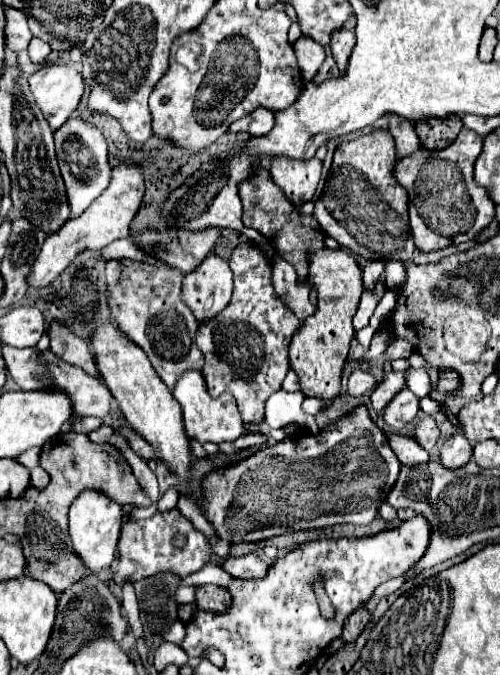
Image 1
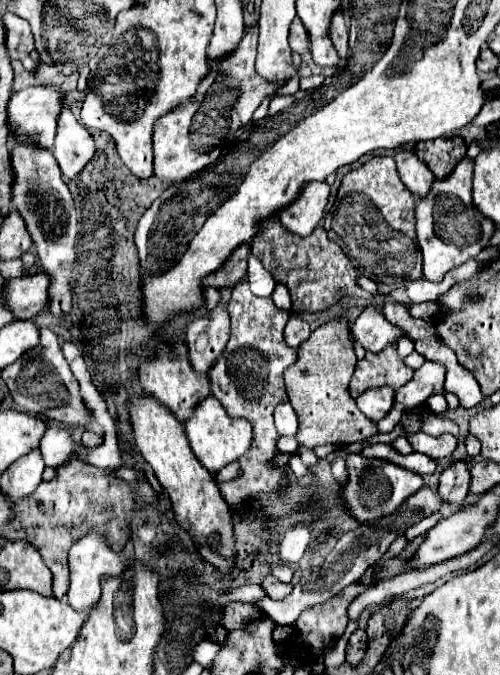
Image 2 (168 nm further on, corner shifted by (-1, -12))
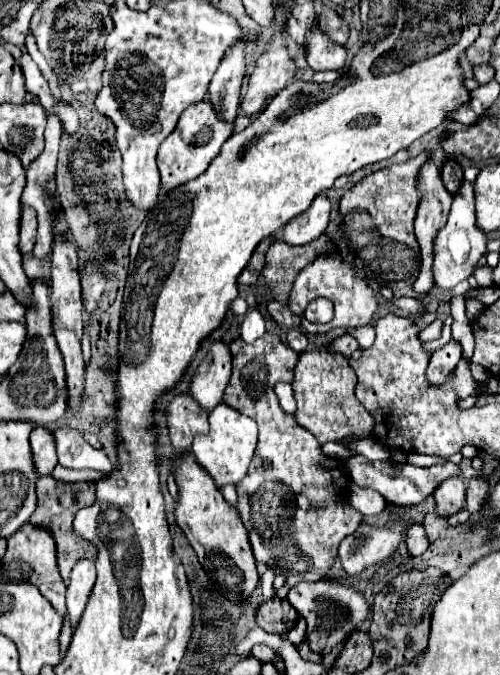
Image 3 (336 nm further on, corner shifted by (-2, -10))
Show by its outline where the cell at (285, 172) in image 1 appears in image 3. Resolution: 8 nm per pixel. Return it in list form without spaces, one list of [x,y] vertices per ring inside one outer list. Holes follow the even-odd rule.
[[[318,196],[312,202],[312,210],[306,210],[304,214],[298,214],[284,226],[282,230],[282,240],[292,246],[304,246],[310,244],[312,240],[320,238],[328,224],[330,224],[330,202],[326,196]]]

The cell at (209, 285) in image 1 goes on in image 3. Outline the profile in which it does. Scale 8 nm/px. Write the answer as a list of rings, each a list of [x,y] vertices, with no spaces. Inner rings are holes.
[[[212,344],[208,358],[194,374],[190,394],[206,412],[212,412],[220,402],[224,388],[228,386],[232,370],[232,356],[224,344]]]

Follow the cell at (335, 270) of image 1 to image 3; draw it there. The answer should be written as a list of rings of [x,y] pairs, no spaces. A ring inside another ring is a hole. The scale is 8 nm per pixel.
[[[324,350],[304,352],[296,364],[292,388],[296,396],[294,418],[302,428],[312,432],[320,444],[336,442],[352,434],[362,436],[362,438],[370,436],[374,420],[354,396],[356,374],[344,356],[330,354]]]

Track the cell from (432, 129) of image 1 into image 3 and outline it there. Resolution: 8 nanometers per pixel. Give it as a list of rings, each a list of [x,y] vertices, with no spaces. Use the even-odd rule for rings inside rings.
[[[448,160],[448,162],[444,164],[444,168],[442,168],[442,182],[444,182],[446,190],[448,190],[452,196],[458,192],[460,184],[462,184],[462,168],[460,168],[458,162]]]

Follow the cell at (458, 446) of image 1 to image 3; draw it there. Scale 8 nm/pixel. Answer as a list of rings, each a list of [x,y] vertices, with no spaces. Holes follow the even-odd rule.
[[[454,476],[442,482],[440,488],[434,492],[434,502],[436,502],[436,512],[444,518],[460,512],[466,506],[466,486],[464,480]]]

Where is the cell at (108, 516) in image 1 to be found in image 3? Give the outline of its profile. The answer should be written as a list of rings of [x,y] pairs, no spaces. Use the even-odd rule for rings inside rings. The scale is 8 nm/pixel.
[[[80,560],[72,570],[70,586],[66,590],[66,606],[68,606],[68,616],[70,616],[72,628],[78,624],[78,620],[86,608],[94,582],[96,582],[94,560]]]

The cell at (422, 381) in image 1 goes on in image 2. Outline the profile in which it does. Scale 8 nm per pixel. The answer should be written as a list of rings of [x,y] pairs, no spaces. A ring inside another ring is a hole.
[[[435,394],[435,396],[431,396],[431,400],[427,400],[427,402],[425,402],[425,406],[427,406],[431,412],[435,412],[435,414],[441,414],[441,412],[445,412],[445,408],[447,408],[447,402],[445,402],[443,394]]]

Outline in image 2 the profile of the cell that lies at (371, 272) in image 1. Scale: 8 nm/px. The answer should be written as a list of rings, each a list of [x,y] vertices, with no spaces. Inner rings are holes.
[[[369,304],[363,308],[361,316],[353,322],[351,332],[353,332],[353,338],[359,340],[363,348],[373,354],[385,348],[387,344],[397,342],[399,338],[409,338],[405,330],[401,330],[399,326],[391,324],[385,318],[383,310],[377,304]]]

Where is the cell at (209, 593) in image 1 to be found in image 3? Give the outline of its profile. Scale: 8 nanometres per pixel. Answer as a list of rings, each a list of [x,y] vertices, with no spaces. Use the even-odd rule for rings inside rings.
[[[274,598],[270,602],[264,602],[256,614],[258,624],[266,632],[272,632],[272,634],[290,632],[296,626],[298,618],[300,618],[300,614],[294,610],[294,606],[282,598]]]

